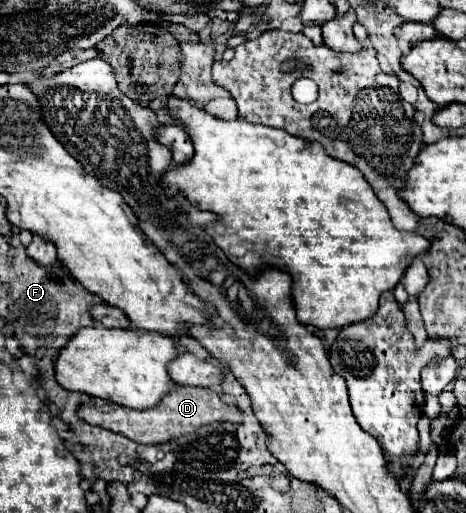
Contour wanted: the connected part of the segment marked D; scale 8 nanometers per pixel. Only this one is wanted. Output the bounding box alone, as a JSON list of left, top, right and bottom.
[78,385,242,445]

